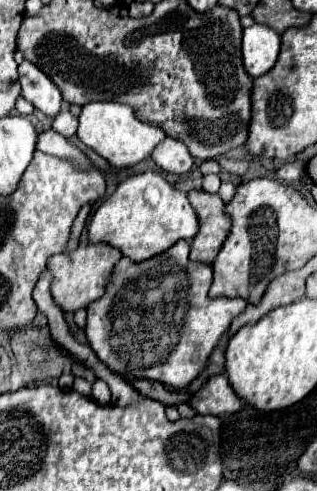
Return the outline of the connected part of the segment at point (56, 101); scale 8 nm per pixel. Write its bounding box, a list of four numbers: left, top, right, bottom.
[18,60,62,116]

